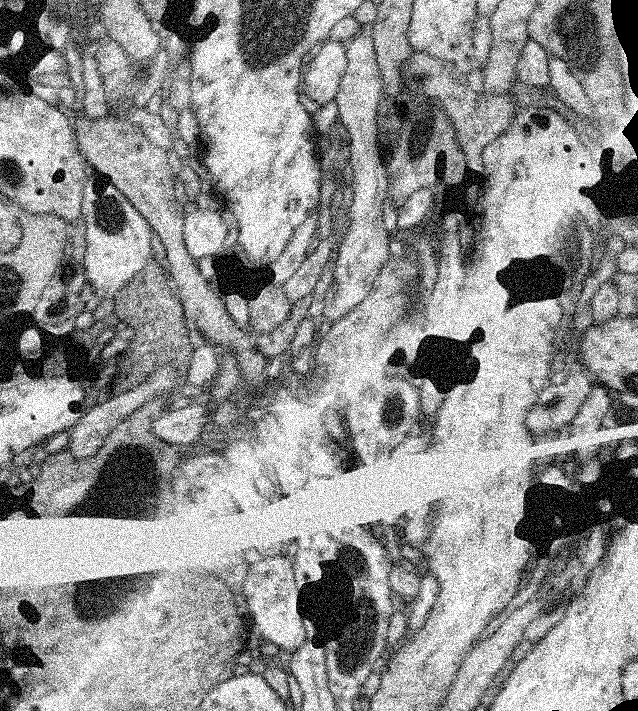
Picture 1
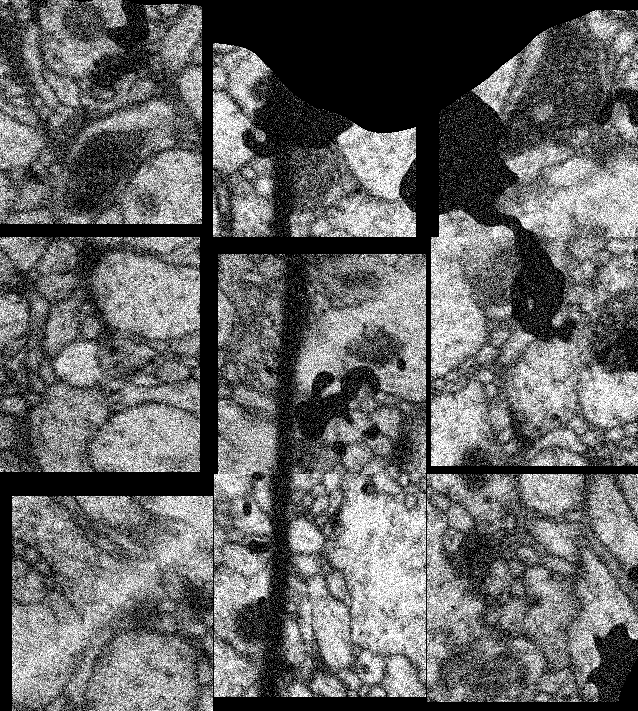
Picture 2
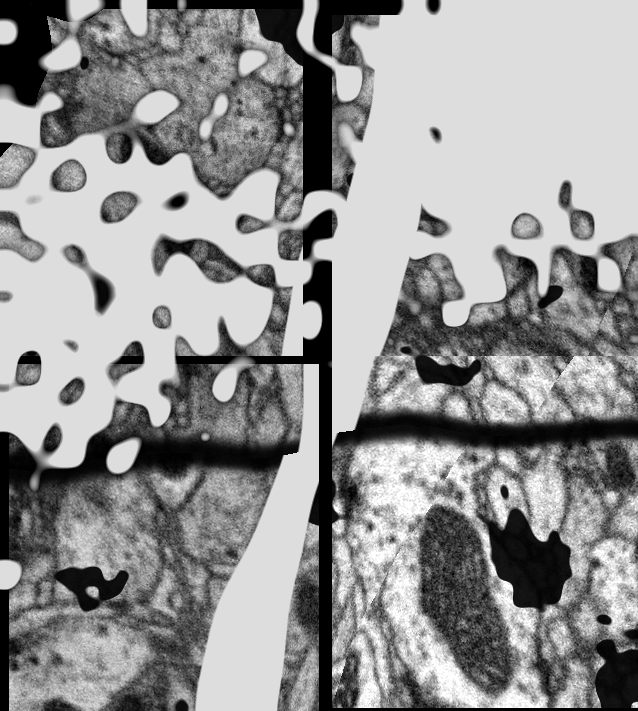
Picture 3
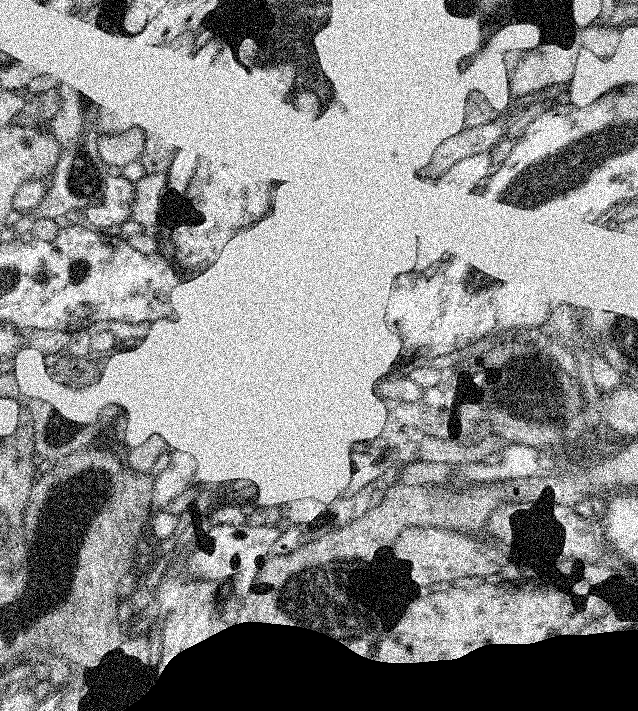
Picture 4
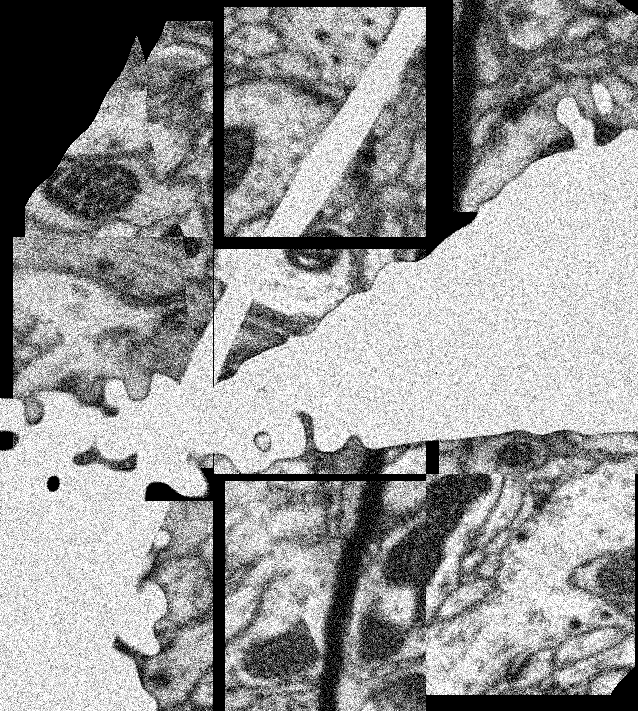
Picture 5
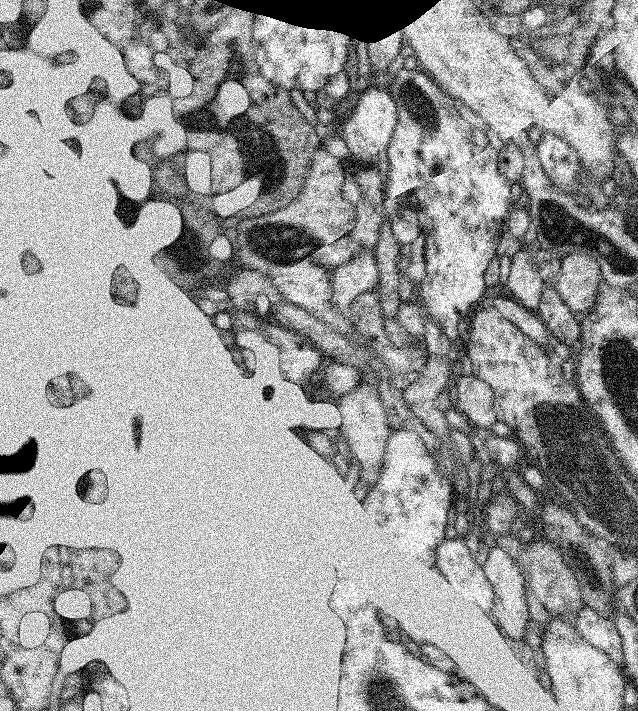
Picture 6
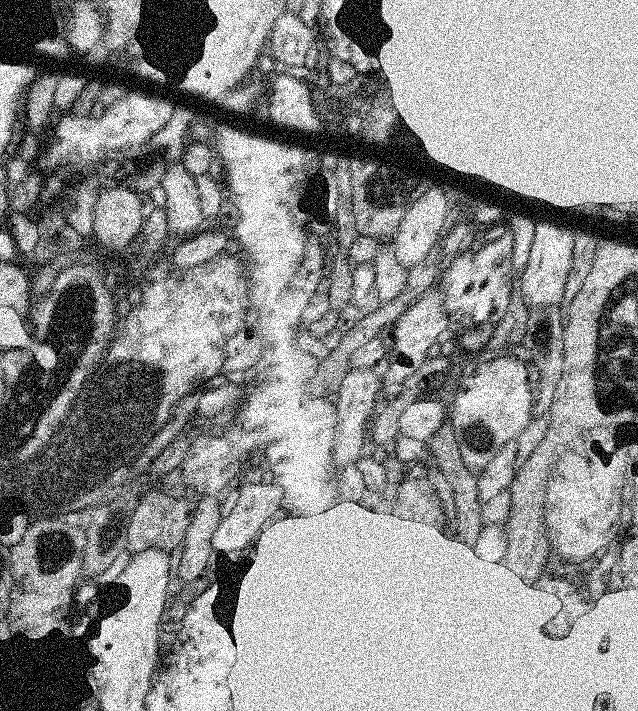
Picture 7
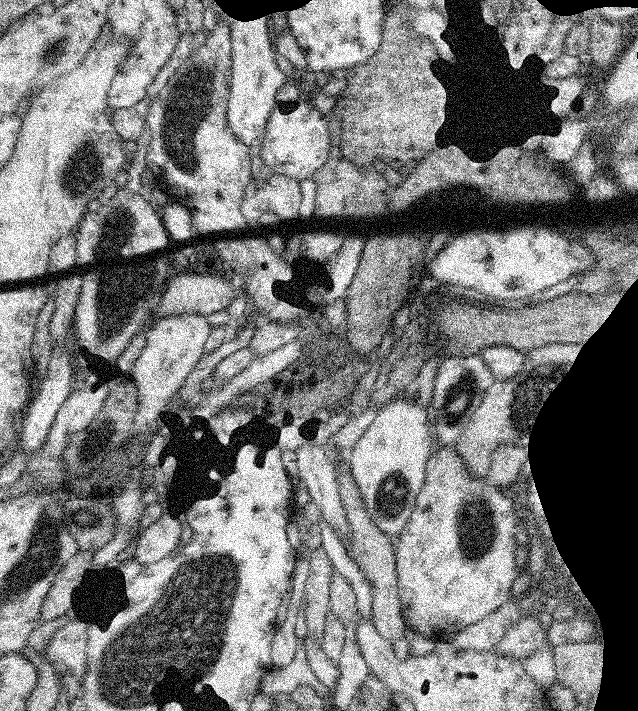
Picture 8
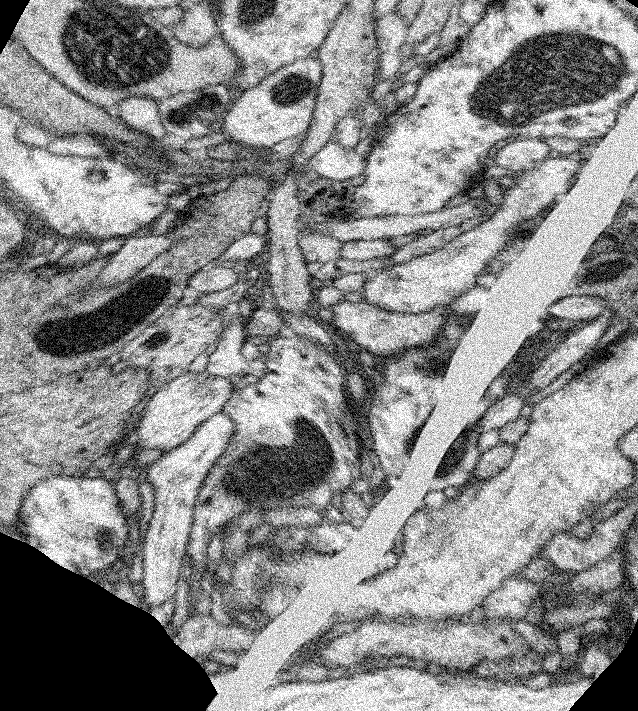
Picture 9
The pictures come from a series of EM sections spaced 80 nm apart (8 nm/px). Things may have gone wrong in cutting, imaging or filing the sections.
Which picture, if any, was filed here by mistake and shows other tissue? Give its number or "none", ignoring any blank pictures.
2

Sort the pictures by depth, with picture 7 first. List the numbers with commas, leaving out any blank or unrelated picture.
7, 6, 4, 3, 1, 9, 8, 5

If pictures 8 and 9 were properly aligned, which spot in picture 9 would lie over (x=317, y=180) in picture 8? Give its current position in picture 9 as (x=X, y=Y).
(x=181, y=369)

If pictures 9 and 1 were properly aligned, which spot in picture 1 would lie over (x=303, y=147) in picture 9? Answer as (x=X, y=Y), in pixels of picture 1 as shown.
(x=168, y=246)

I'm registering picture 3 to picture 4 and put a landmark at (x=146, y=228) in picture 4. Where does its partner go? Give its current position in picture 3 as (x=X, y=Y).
(x=538, y=317)

